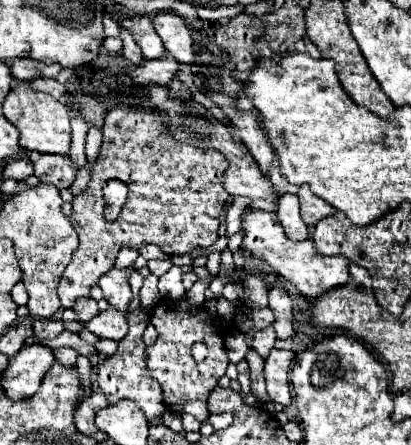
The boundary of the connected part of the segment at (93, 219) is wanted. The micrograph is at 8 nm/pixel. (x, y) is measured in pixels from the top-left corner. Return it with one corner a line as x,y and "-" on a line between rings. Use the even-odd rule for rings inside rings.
116,106
114,110
106,112
102,134
102,148
92,169
90,184
82,194
74,196
72,202
74,214
70,220
80,236
80,246
76,248
58,284
58,298
62,302
62,308
72,308
78,298
90,296
92,284
96,284
100,276
104,276
114,266
116,254
122,248
138,250
144,244
156,244
166,254
188,254
196,248
212,246
218,240
220,212
226,206
228,198
228,192
224,190
224,172
228,170
228,160
218,150
176,142
172,132
168,130
168,124
162,122
162,116
128,106
-
150,120
156,120
158,126
154,126
-
107,180
120,180
128,186
128,200
116,222
104,220
102,187

